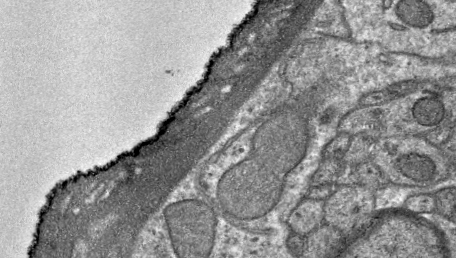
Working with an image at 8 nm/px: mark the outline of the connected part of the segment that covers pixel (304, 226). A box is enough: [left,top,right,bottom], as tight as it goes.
[288,198,324,236]

